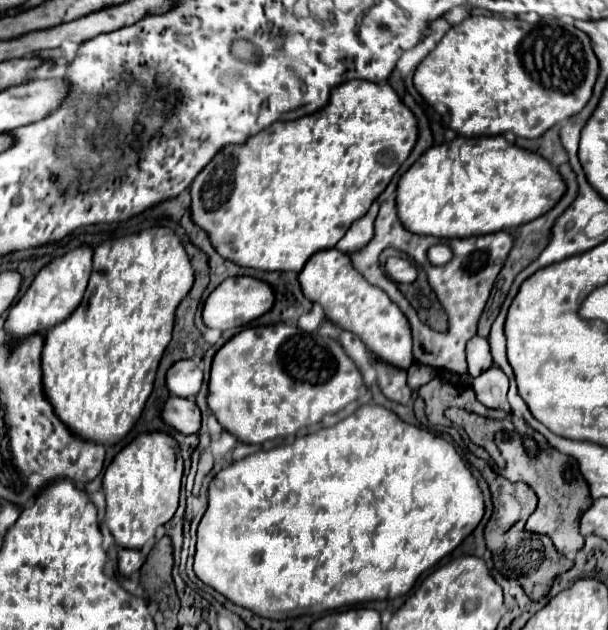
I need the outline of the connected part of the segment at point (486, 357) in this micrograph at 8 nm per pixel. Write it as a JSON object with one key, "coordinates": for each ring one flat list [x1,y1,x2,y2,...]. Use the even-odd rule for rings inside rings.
{"coordinates":[[481,336,471,338,467,342,465,352,467,352,467,374,473,376,473,378,493,366,493,358,491,358,491,352,489,352,487,338,481,338]]}

